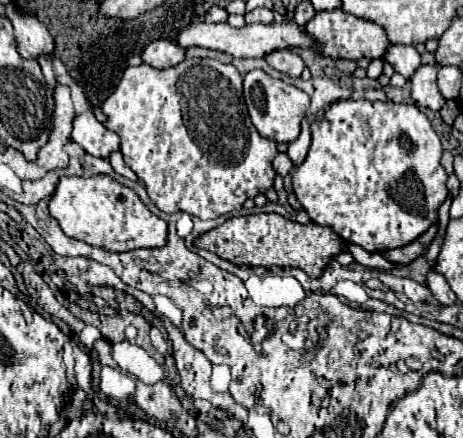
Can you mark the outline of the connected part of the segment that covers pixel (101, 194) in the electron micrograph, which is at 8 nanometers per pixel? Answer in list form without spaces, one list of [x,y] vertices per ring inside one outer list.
[[[108,175],[58,179],[48,209],[68,237],[94,247],[122,253],[138,247],[162,247],[166,243],[166,221],[156,217],[130,187],[120,185]]]

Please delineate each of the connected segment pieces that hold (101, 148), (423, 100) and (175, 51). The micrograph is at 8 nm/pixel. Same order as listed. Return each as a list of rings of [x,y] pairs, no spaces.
[[[92,111],[74,117],[72,123],[72,141],[78,143],[84,151],[94,157],[108,157],[112,151],[118,149],[120,139],[114,131],[108,131]]]
[[[420,65],[418,71],[412,75],[412,99],[418,107],[428,107],[440,111],[446,103],[436,85],[436,67],[434,65]]]
[[[158,39],[158,43],[150,43],[146,51],[142,51],[142,61],[154,69],[166,69],[178,65],[184,59],[184,49],[170,43],[168,39]]]

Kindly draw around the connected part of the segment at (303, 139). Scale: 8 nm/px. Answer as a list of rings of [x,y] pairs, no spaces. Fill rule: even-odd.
[[[302,125],[302,131],[300,131],[300,137],[294,139],[290,145],[288,145],[288,157],[292,159],[292,163],[298,167],[306,155],[308,155],[308,149],[310,149],[310,127],[308,125]]]

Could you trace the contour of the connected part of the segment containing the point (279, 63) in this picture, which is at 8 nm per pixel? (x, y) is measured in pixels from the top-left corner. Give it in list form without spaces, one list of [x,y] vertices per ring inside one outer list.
[[[278,49],[266,55],[266,61],[270,67],[274,67],[280,73],[286,73],[290,77],[300,77],[304,69],[304,61],[292,51],[292,49]]]

